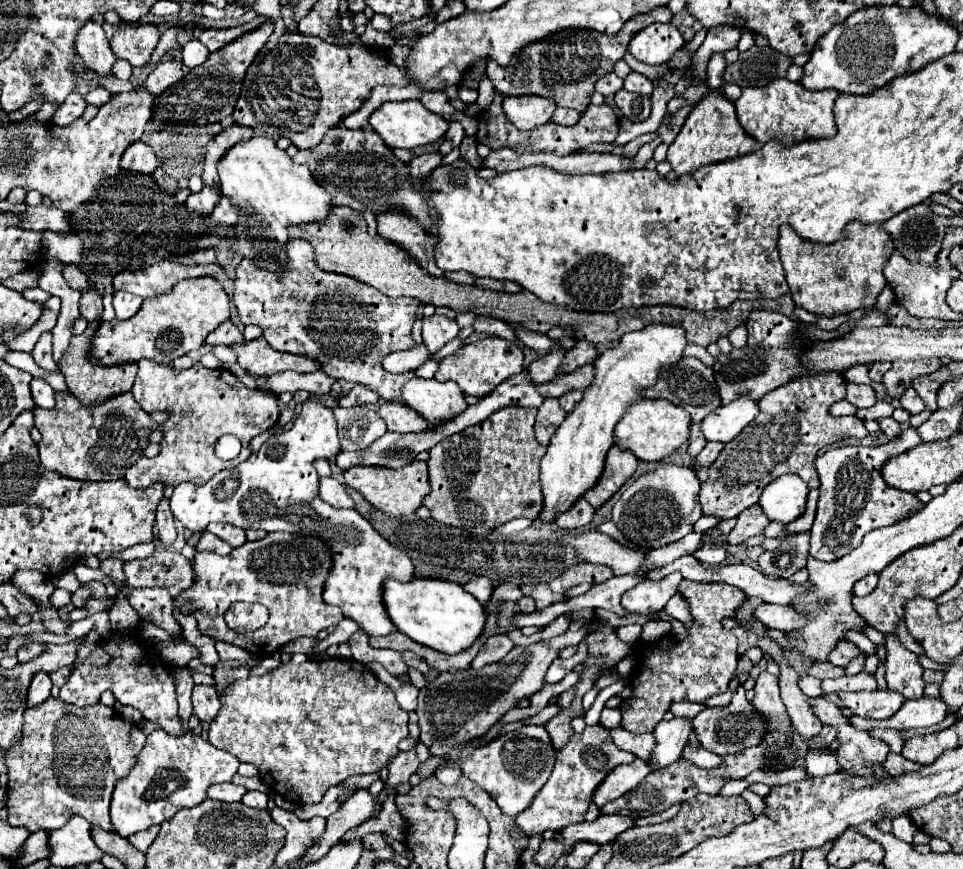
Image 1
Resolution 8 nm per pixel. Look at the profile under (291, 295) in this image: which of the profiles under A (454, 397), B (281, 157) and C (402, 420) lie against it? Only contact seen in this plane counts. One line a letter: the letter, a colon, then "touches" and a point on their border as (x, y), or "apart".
A: touches (402, 386)
B: touches (270, 270)
C: touches (392, 400)

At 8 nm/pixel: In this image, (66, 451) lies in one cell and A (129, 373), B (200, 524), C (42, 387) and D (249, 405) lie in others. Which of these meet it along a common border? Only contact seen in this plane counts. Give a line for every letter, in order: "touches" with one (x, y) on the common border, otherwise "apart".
A: touches (97, 403)
B: apart
C: touches (46, 408)
D: touches (138, 403)

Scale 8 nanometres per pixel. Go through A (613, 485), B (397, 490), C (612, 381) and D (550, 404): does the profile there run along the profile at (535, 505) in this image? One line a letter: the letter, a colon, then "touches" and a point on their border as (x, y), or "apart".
A: apart
B: touches (428, 481)
C: touches (540, 483)
D: touches (534, 432)

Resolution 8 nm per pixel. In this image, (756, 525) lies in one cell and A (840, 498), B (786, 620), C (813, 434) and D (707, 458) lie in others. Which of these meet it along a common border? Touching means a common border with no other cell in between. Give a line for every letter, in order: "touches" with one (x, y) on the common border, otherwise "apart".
A: apart
B: apart
C: touches (745, 509)
D: apart

